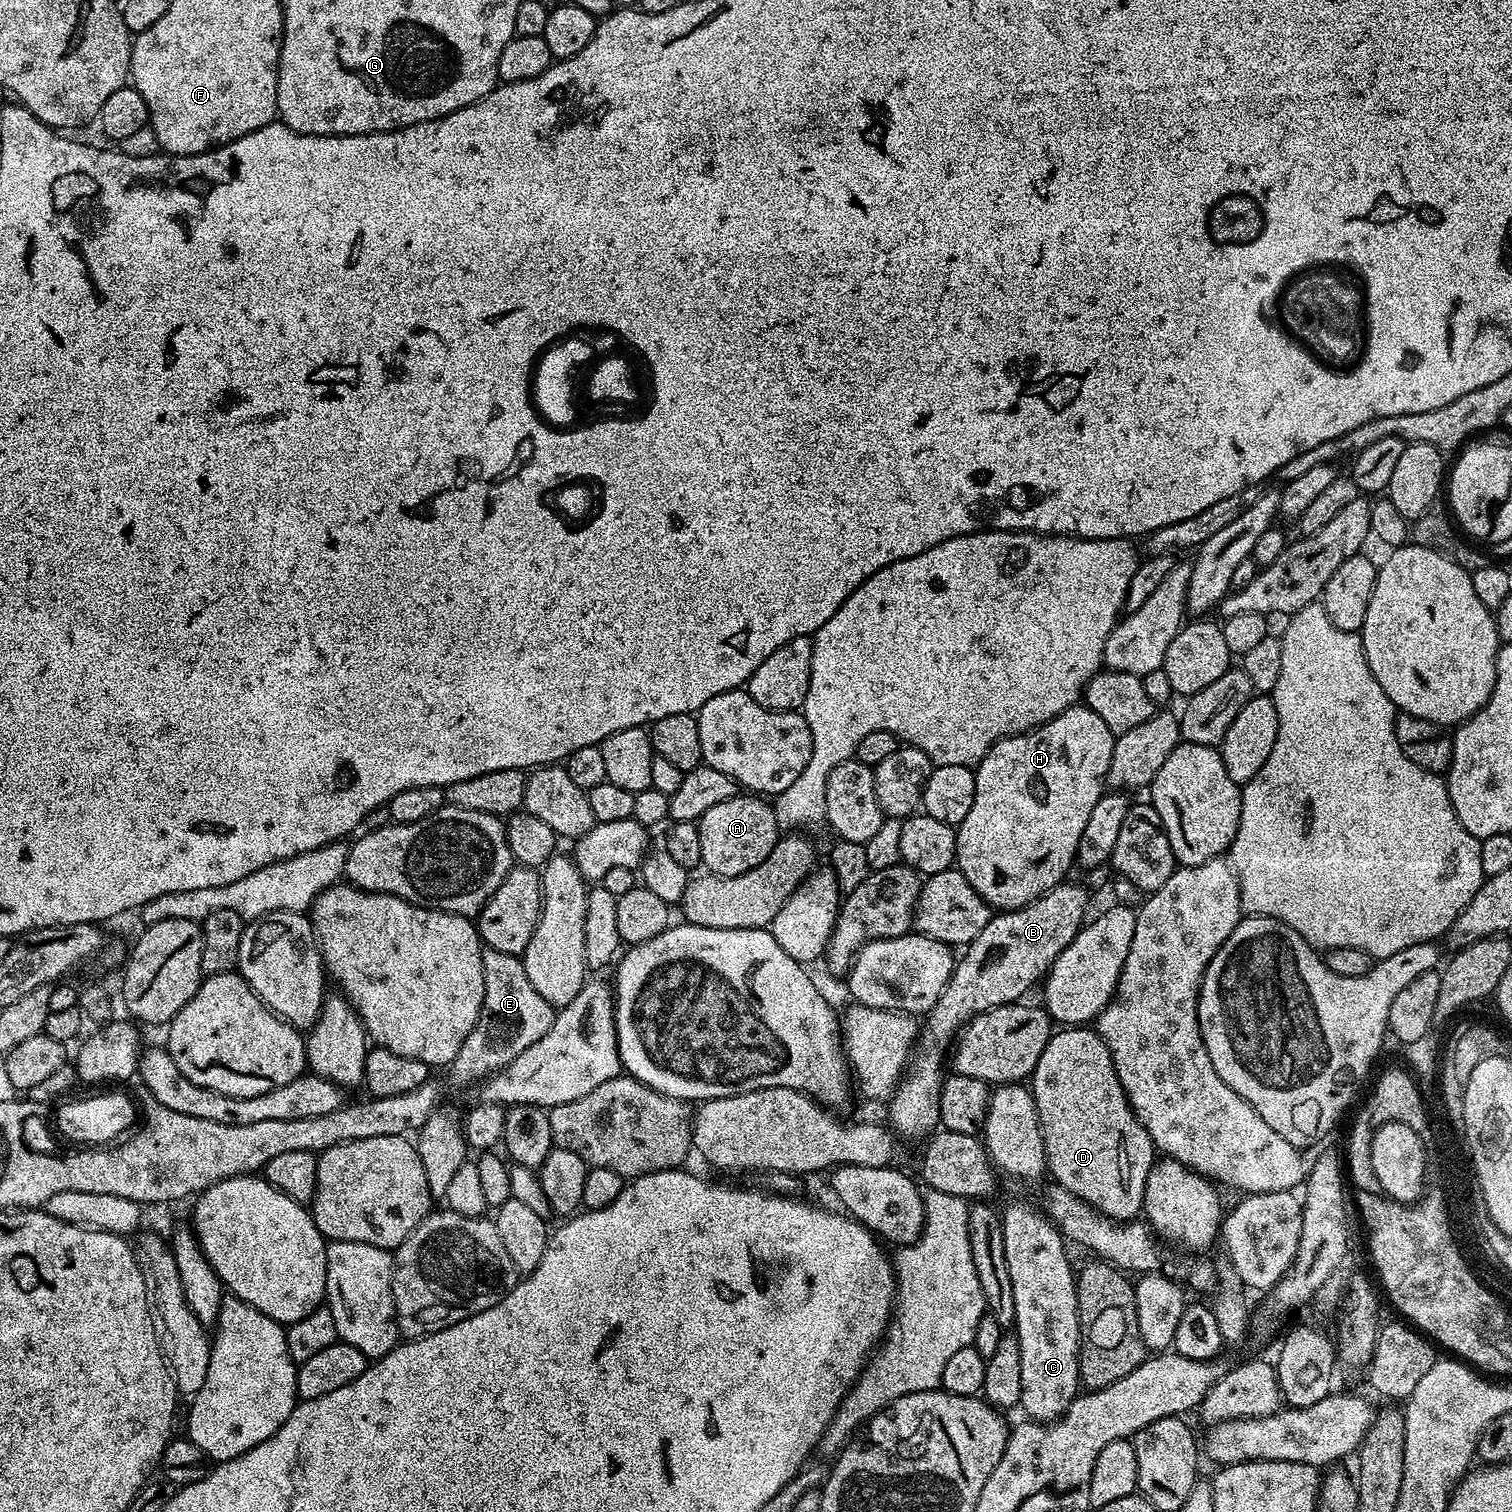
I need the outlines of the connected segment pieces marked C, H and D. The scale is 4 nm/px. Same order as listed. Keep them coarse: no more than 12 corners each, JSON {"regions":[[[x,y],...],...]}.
{"regions":[[[1032,1204],[1003,1209],[1019,1407],[1056,1420],[1081,1391],[1076,1272]],[[1087,706],[975,765],[955,867],[993,910],[1077,863],[1116,745]],[[1053,1031],[1030,1091],[1051,1179],[1137,1219],[1154,1163],[1104,1039]]]}

